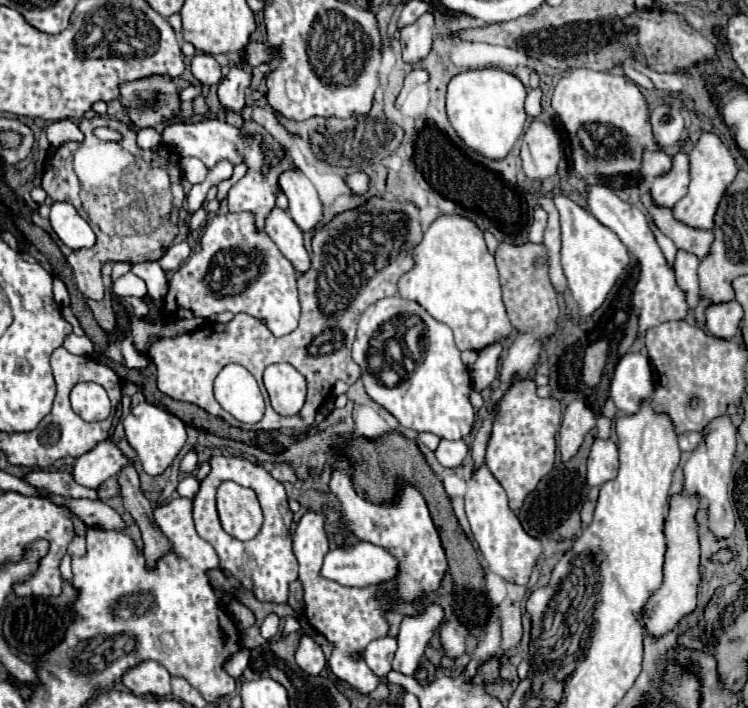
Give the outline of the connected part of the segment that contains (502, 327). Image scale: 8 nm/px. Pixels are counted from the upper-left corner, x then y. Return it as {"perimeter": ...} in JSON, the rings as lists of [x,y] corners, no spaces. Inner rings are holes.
{"perimeter":[[[462,215],[438,217],[412,253],[414,267],[398,283],[400,297],[420,303],[436,321],[454,331],[460,351],[480,351],[512,333],[500,291],[496,261],[478,225]]]}

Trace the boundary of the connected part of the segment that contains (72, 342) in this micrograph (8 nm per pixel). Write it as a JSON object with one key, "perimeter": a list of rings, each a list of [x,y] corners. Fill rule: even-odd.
{"perimeter":[[[70,333],[66,339],[64,339],[64,347],[74,353],[74,355],[90,355],[92,353],[92,343],[88,337],[78,337],[74,333]]]}

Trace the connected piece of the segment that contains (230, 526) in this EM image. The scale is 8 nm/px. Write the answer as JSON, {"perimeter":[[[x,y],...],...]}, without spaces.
{"perimeter":[[[234,481],[217,489],[216,507],[223,529],[230,535],[258,535],[262,527],[262,509],[252,489]]]}

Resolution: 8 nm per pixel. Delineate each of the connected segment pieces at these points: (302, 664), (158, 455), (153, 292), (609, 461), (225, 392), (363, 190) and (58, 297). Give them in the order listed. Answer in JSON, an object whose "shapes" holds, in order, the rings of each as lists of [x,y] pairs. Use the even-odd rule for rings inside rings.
{"shapes":[[[[308,635],[300,639],[300,647],[295,653],[295,662],[300,669],[314,677],[320,675],[322,669],[326,667],[326,657],[320,645],[316,645],[314,639]]],[[[146,401],[132,407],[132,411],[124,419],[124,429],[126,429],[126,439],[128,439],[130,447],[138,453],[140,463],[148,475],[164,473],[186,443],[184,423],[176,415],[172,415],[152,403],[146,403]]],[[[156,261],[136,263],[132,271],[146,281],[148,295],[152,299],[164,299],[166,297],[166,293],[168,293],[168,279],[166,279],[166,273],[160,269],[160,265]]],[[[596,439],[586,463],[586,483],[600,487],[616,477],[618,469],[618,447],[612,439]]],[[[226,365],[214,381],[216,401],[242,423],[258,423],[264,415],[264,399],[256,379],[242,365]]],[[[356,171],[356,173],[346,175],[346,185],[348,185],[350,191],[356,193],[356,195],[366,195],[366,193],[368,193],[368,183],[370,183],[370,177],[368,177],[366,173]]],[[[57,277],[53,278],[53,295],[56,303],[62,307],[70,305],[70,297],[64,283]]]]}

